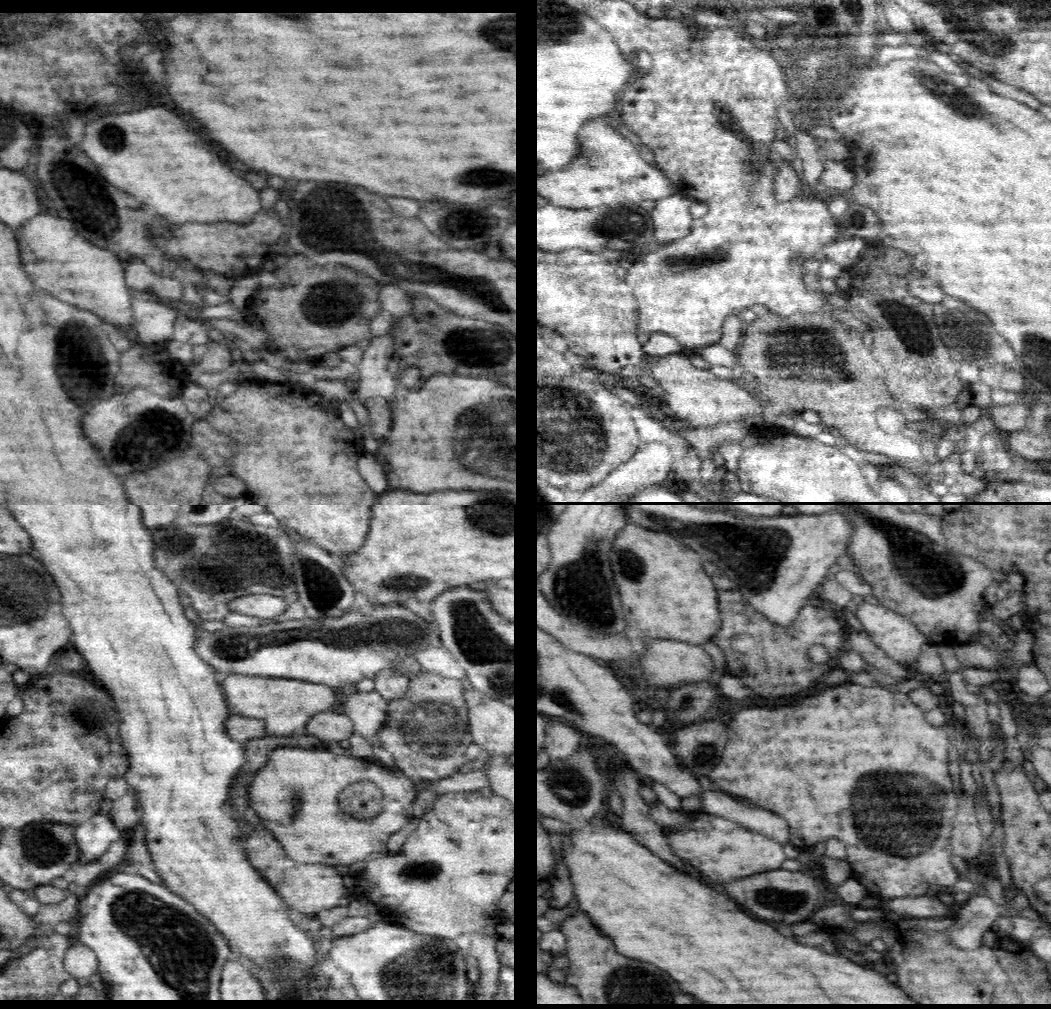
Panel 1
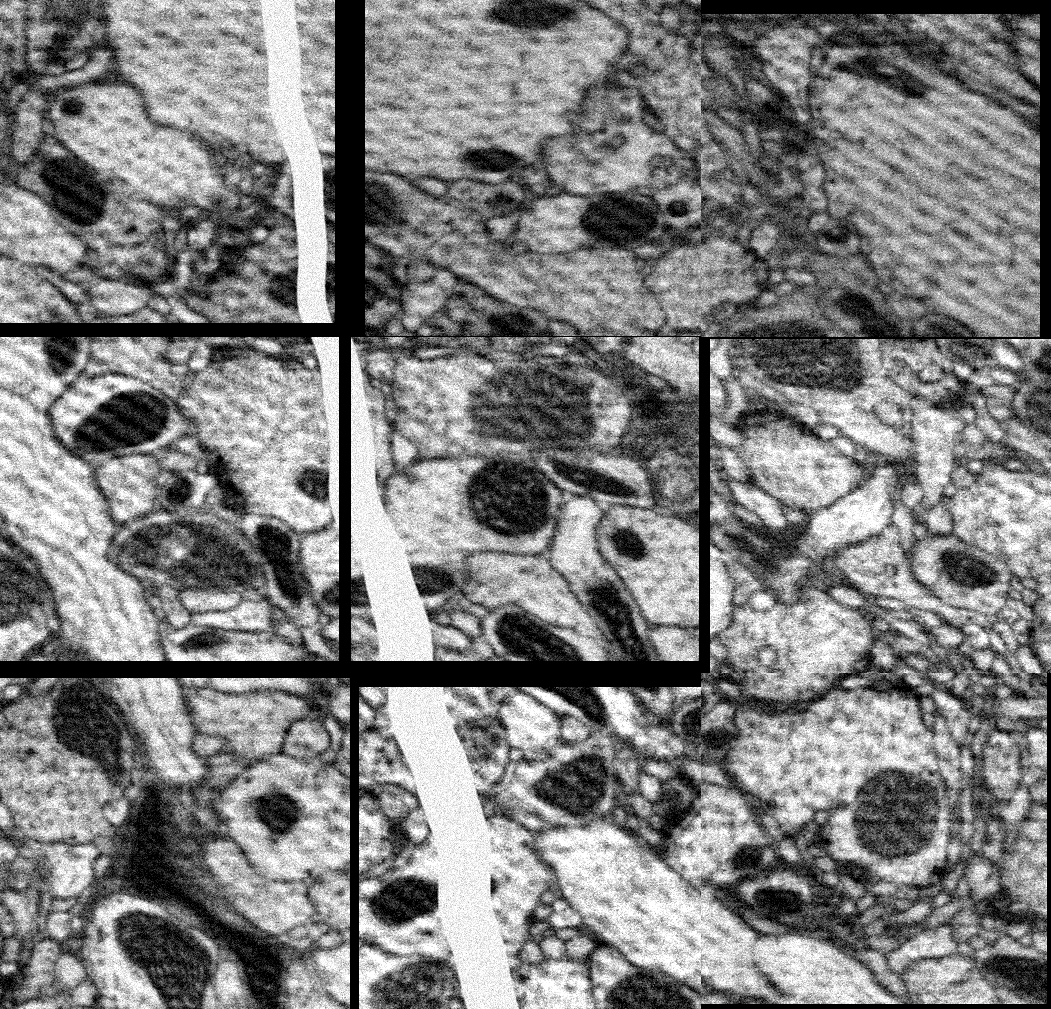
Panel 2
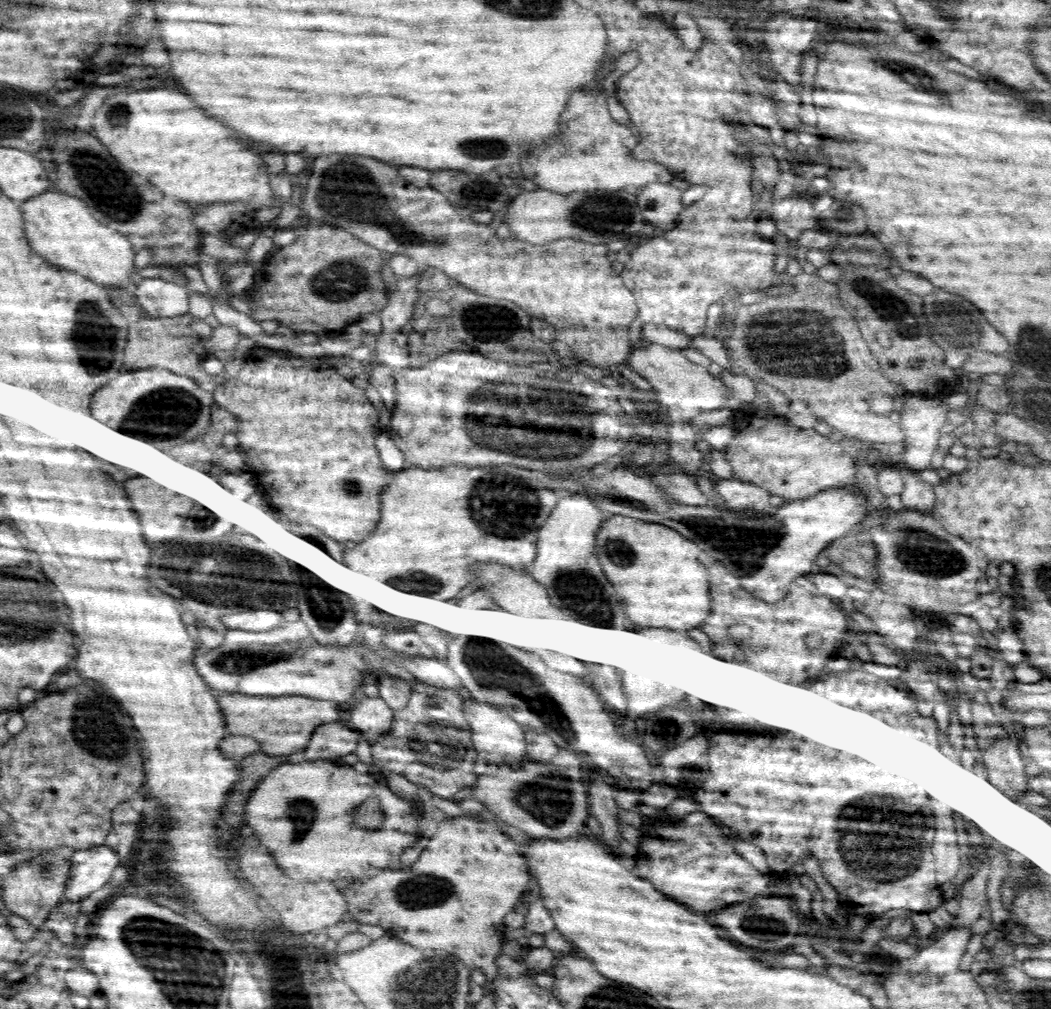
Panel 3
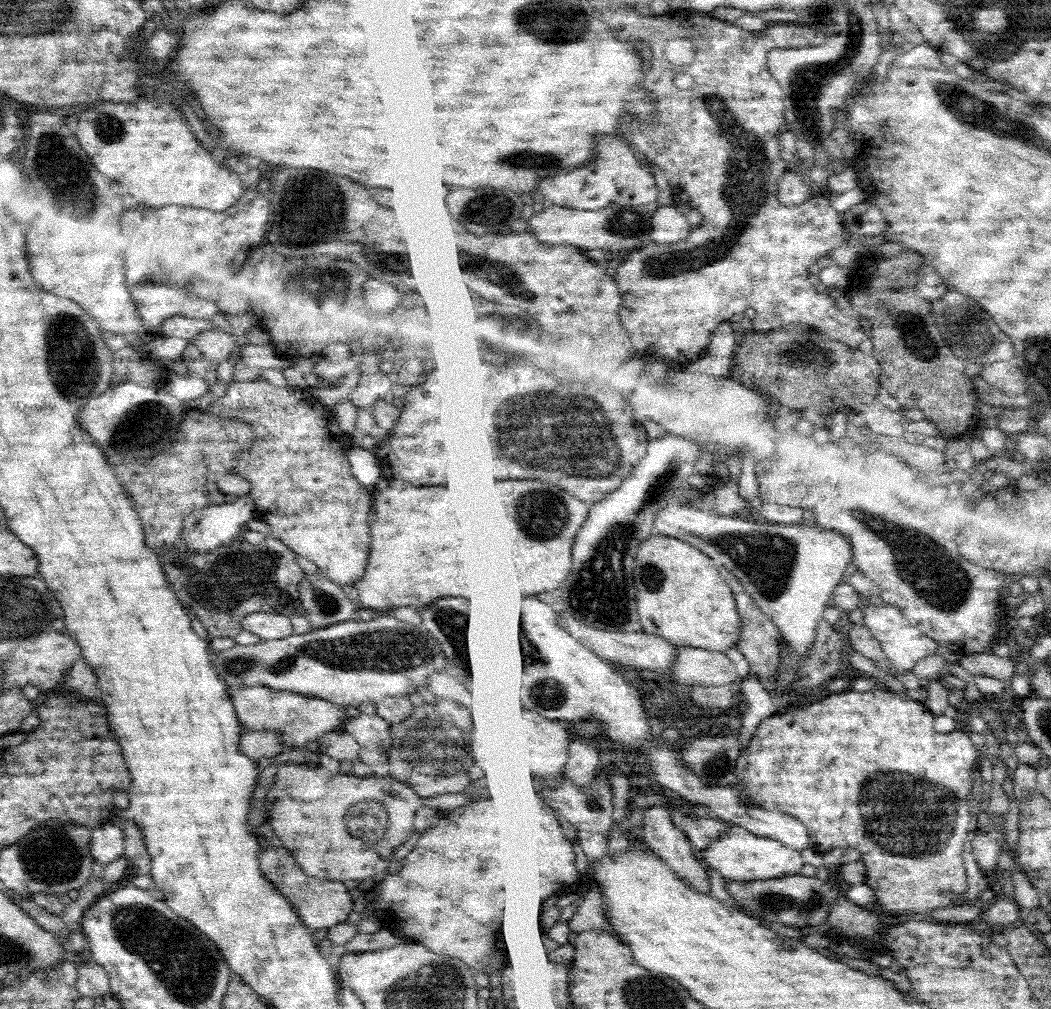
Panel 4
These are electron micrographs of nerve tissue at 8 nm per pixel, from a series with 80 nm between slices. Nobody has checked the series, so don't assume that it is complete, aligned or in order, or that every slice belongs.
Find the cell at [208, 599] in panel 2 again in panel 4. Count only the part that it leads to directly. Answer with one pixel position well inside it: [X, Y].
[269, 626]

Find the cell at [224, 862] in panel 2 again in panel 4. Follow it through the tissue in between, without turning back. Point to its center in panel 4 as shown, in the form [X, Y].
[322, 903]

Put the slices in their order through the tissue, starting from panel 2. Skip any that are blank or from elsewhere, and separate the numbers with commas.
2, 3, 1, 4

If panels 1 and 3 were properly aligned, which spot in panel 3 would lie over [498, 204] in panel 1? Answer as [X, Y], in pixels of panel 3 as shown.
[514, 177]

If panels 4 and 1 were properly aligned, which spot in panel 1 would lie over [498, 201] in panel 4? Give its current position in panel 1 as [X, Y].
[476, 219]

